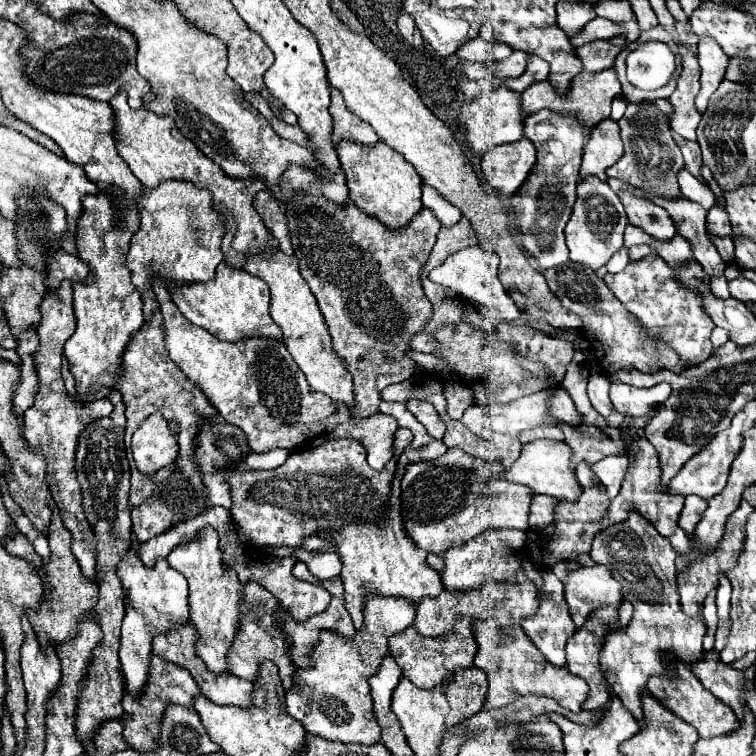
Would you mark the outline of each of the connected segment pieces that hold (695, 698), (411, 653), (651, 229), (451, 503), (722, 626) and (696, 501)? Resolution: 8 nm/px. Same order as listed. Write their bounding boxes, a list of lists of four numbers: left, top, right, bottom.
[[661,657,737,737],[389,617,477,687],[619,193,675,241],[401,449,533,557],[715,573,731,649],[679,495,707,533]]

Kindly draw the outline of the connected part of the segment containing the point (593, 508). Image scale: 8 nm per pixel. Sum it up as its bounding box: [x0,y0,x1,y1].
[553,463,607,521]

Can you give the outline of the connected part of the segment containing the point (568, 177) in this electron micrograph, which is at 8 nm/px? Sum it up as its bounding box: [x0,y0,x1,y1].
[511,111,587,271]

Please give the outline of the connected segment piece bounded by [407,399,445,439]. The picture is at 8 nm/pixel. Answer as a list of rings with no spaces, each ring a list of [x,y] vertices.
[[[409,399],[407,401],[407,409],[425,425],[427,433],[433,437],[433,439],[441,439],[443,437],[443,423],[435,411],[435,407],[431,403],[425,403],[425,401],[417,401],[417,399]]]

